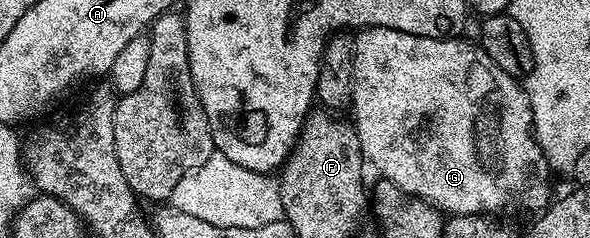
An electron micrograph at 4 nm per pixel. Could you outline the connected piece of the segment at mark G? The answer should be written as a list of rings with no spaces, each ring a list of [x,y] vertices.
[[[371,25],[365,29],[357,30],[354,37],[354,104],[352,106],[352,124],[358,133],[362,156],[379,169],[385,180],[396,183],[402,193],[409,193],[412,197],[424,199],[430,205],[441,209],[443,214],[476,215],[477,213],[501,214],[501,209],[509,205],[523,205],[530,215],[545,210],[551,204],[550,177],[552,170],[546,162],[546,156],[534,138],[534,113],[530,110],[530,98],[520,84],[519,78],[508,75],[508,71],[500,71],[492,59],[488,59],[486,52],[477,44],[467,39],[428,39],[420,35],[412,35],[404,31],[396,31],[388,27]]]

